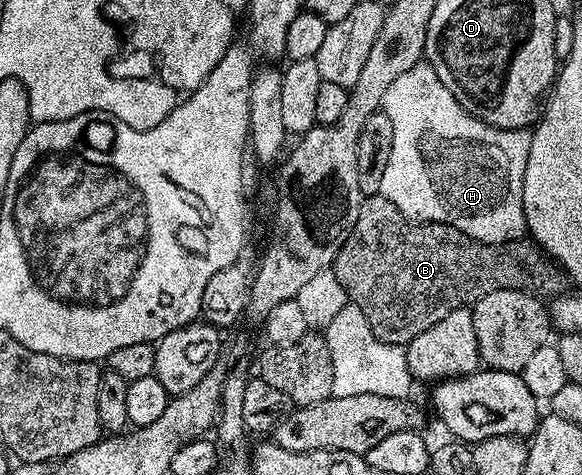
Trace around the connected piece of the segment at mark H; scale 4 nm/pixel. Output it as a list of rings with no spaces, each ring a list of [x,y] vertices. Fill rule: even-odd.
[[[425,61],[416,63],[411,69],[407,69],[407,73],[403,73],[403,77],[395,77],[391,89],[387,89],[385,94],[383,110],[386,117],[391,121],[393,140],[391,141],[391,157],[387,157],[387,165],[381,170],[380,194],[385,195],[387,201],[391,201],[391,205],[395,205],[395,209],[400,215],[414,223],[451,225],[462,231],[467,237],[471,237],[480,243],[506,243],[508,239],[519,239],[526,234],[525,214],[523,213],[523,173],[533,140],[533,136],[528,130],[508,131],[507,129],[499,129],[479,121],[471,113],[467,113],[467,109],[463,109],[463,105],[459,105],[459,101],[455,101],[455,97],[451,97],[451,89],[447,89],[443,85],[443,81],[439,81],[435,69]]]

